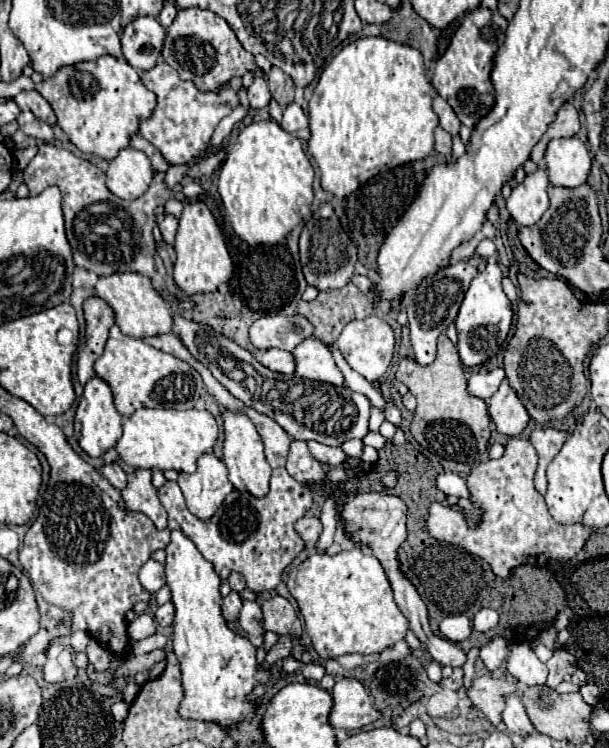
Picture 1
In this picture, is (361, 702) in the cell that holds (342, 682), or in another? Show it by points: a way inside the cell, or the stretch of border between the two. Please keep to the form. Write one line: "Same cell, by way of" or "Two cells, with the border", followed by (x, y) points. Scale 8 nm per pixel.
Same cell, by way of (353, 691)

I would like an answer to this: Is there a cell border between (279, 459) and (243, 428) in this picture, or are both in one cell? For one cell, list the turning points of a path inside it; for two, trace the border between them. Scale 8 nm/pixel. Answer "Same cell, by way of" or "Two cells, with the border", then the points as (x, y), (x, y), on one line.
Two cells, with the border (242, 408), (249, 416), (249, 419), (255, 424), (264, 443), (264, 454), (267, 458), (267, 463), (272, 468)

